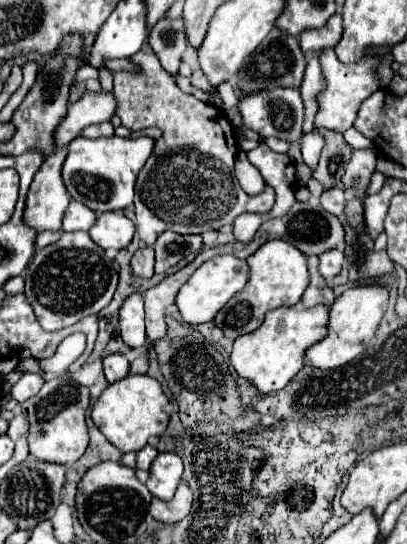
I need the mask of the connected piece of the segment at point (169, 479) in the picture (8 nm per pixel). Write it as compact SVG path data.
M159 454L149 468L147 488L159 500L171 500L183 474L183 460L177 454Z

